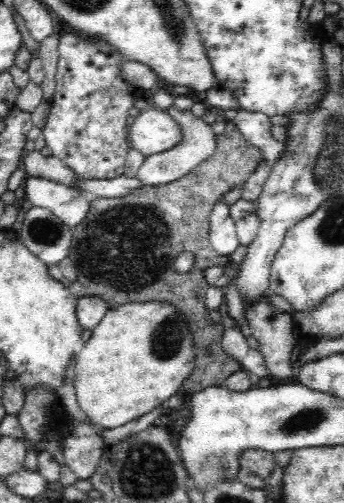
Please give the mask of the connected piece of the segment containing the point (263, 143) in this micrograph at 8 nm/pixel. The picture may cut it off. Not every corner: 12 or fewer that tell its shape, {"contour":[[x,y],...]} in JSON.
{"contour":[[238,110],[232,122],[241,137],[274,165],[284,143],[263,112]]}

